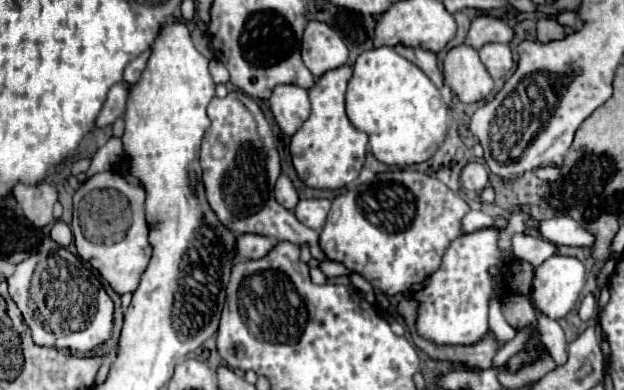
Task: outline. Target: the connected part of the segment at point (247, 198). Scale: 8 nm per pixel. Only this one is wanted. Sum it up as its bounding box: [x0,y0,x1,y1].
[200,92,326,260]

